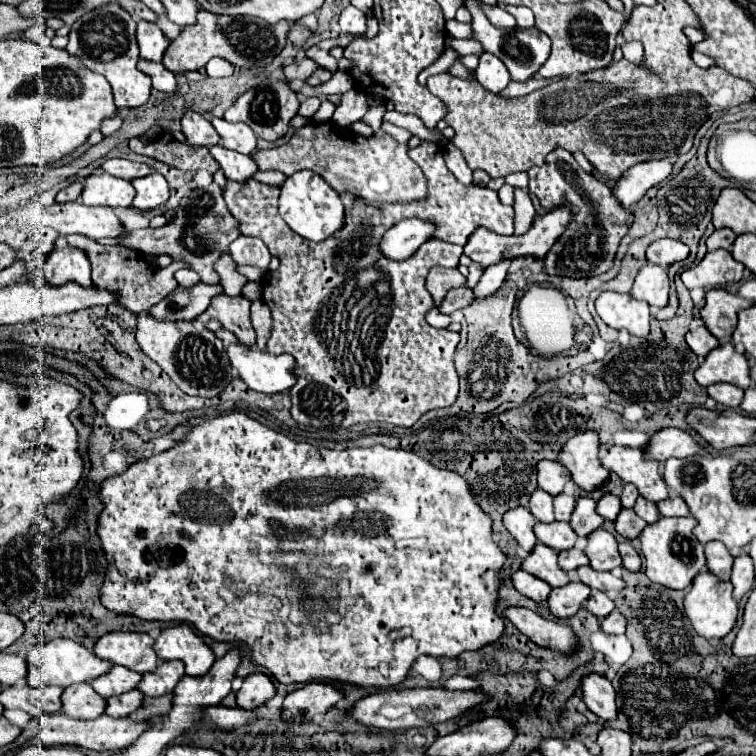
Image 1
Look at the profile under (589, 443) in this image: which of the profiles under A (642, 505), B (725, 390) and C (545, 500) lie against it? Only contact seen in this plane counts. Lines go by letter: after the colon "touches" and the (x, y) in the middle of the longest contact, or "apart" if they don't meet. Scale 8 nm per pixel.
A: apart
B: apart
C: apart

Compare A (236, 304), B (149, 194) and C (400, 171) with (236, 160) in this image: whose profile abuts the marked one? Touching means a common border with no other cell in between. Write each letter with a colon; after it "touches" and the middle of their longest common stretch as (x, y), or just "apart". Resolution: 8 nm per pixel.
A: apart
B: apart
C: touches (255, 162)

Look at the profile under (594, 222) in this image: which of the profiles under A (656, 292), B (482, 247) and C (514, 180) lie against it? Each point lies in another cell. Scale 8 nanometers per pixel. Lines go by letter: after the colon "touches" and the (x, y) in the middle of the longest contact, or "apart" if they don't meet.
A: apart
B: touches (565, 227)
C: touches (528, 179)

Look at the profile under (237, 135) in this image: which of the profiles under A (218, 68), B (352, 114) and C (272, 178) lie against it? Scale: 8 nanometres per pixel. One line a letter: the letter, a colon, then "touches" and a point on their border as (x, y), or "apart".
A: apart
B: apart
C: apart

